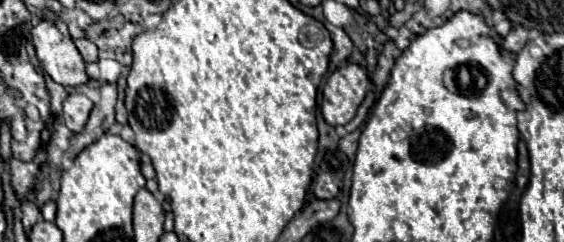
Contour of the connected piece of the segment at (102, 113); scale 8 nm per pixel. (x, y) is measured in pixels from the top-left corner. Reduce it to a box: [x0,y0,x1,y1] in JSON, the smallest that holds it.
[70,83,118,155]

